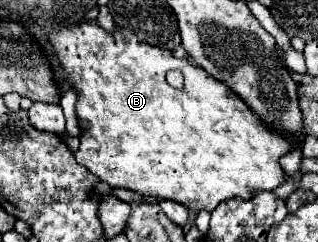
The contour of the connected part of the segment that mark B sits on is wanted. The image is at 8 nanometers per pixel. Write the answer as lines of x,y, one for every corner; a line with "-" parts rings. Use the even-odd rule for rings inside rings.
85,21
81,25
73,25
73,27
65,27
59,31
53,31
49,35
49,43
57,55
57,61
61,65
61,69
65,71
65,81
71,85
71,89
75,89
77,93
77,119
83,123
83,133
81,133
81,147
75,153
75,159
79,165
87,167
89,171
93,171
95,175
99,175
101,181
109,183
111,187
123,187
123,189
131,189
135,193
141,195
153,195
159,199
171,199
177,203
187,205
189,209
205,209
205,211
213,211
221,201
231,199
231,197
241,197
241,199
249,199
253,197
257,191
263,189
275,189
285,181
283,169
279,167
279,155
283,155
283,151
287,151
287,139
279,139
279,135
271,135
271,131
263,131
263,127
259,127
259,119
255,119
255,115
251,115
251,111
247,111
247,105
221,81
217,81
215,77
207,75
201,67
189,63
187,59
177,59
173,57
171,51
167,49
159,49
155,45
143,43
137,39
137,35
133,31
125,31
125,29
115,29
115,31
105,31
97,21
-
169,69
179,69
183,73
183,89
175,89
167,83
165,75

